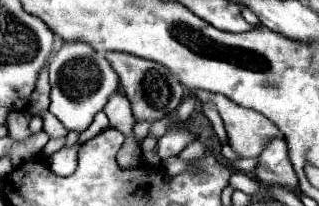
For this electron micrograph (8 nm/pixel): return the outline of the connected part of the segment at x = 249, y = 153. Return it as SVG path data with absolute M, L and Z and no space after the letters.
M198 90L197 98L202 104L214 104L225 123L229 145L239 157L259 157L259 151L263 151L263 143L267 143L267 139L283 137L283 133L267 117L253 109L241 109L224 95Z

